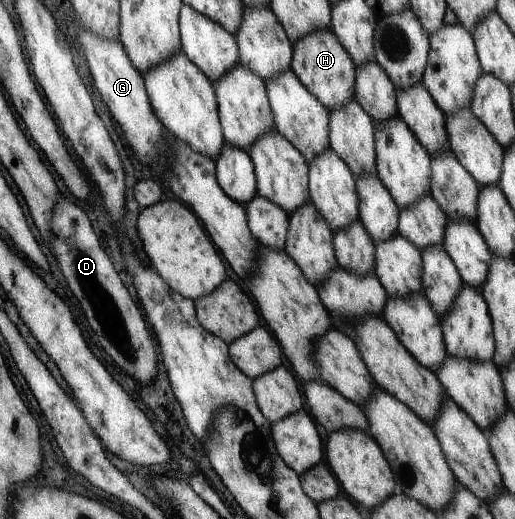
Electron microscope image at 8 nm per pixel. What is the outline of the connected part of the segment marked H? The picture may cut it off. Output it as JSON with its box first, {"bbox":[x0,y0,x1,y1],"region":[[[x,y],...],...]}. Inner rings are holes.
{"bbox":[292,30,357,110],"region":[[[316,30],[293,42],[292,70],[327,108],[340,110],[355,98],[357,65],[340,40],[330,30]]]}

